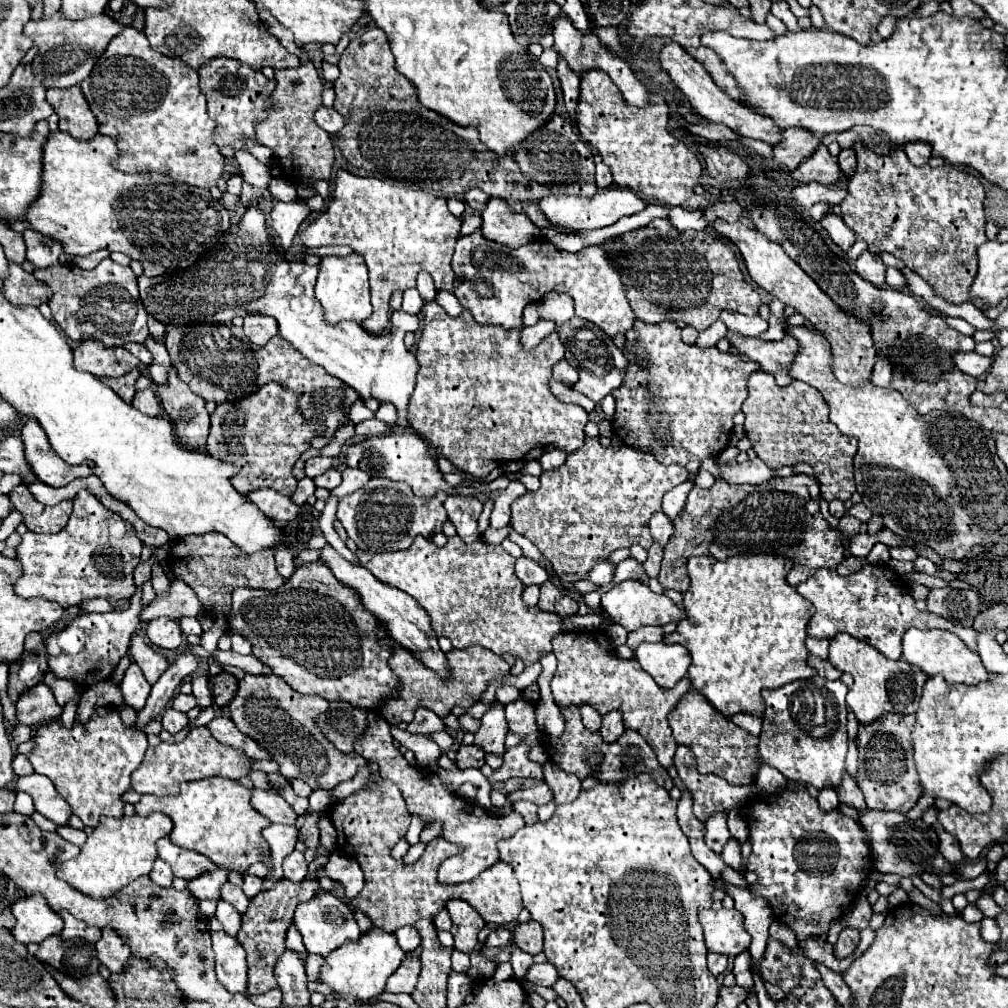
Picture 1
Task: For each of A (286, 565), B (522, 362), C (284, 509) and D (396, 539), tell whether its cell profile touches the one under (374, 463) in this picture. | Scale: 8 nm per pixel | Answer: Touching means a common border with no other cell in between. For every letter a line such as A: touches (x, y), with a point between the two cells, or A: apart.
A: apart
B: touches (424, 440)
C: apart
D: touches (407, 484)

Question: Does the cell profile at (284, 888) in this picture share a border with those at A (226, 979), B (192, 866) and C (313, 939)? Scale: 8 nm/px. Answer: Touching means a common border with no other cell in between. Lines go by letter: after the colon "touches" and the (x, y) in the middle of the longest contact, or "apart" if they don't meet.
A: touches (246, 962)
B: apart
C: touches (297, 904)

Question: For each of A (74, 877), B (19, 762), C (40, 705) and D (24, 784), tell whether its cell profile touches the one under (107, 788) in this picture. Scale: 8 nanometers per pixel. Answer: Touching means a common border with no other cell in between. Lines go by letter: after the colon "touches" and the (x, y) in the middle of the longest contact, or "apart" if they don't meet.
A: touches (108, 816)
B: touches (30, 763)
C: touches (45, 722)
D: touches (56, 789)

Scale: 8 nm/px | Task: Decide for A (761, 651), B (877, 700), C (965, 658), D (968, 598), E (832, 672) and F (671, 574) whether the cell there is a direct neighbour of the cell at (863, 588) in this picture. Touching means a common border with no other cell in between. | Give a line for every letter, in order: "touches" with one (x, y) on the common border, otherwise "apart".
A: touches (812, 604)
B: touches (868, 644)
C: touches (933, 628)
D: touches (948, 619)
E: apart
F: touches (814, 573)

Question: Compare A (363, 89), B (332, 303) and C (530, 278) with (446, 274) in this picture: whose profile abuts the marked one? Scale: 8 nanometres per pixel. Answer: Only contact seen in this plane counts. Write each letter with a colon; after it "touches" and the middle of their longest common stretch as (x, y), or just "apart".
A: touches (414, 186)
B: touches (369, 284)
C: touches (451, 264)

